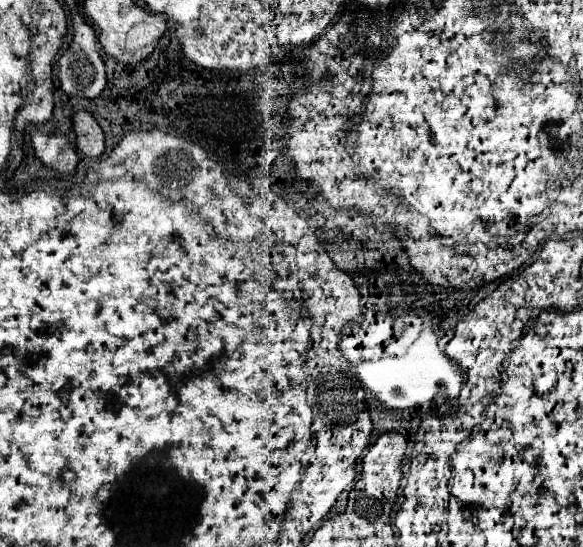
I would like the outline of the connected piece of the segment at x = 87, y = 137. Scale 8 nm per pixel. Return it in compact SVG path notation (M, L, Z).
M85 110L75 112L73 130L75 130L75 136L77 136L77 148L85 156L97 158L105 152L103 130L99 128L99 124L95 122L95 118L89 112L85 112Z

